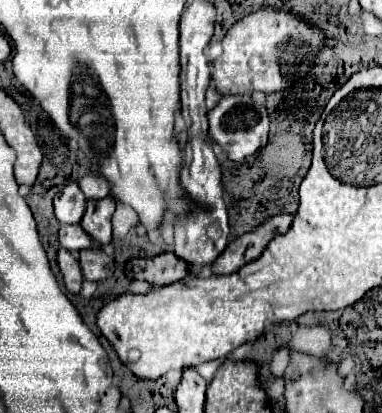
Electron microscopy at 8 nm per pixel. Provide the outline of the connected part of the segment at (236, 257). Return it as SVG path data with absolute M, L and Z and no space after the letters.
M283 213L283 215L269 217L263 225L255 227L251 233L245 233L245 235L237 237L235 241L231 241L227 245L227 249L215 259L215 263L211 265L211 271L215 275L235 273L243 265L247 265L253 259L257 259L265 251L269 241L275 235L285 233L291 227L291 223L293 223L293 215L285 215Z

